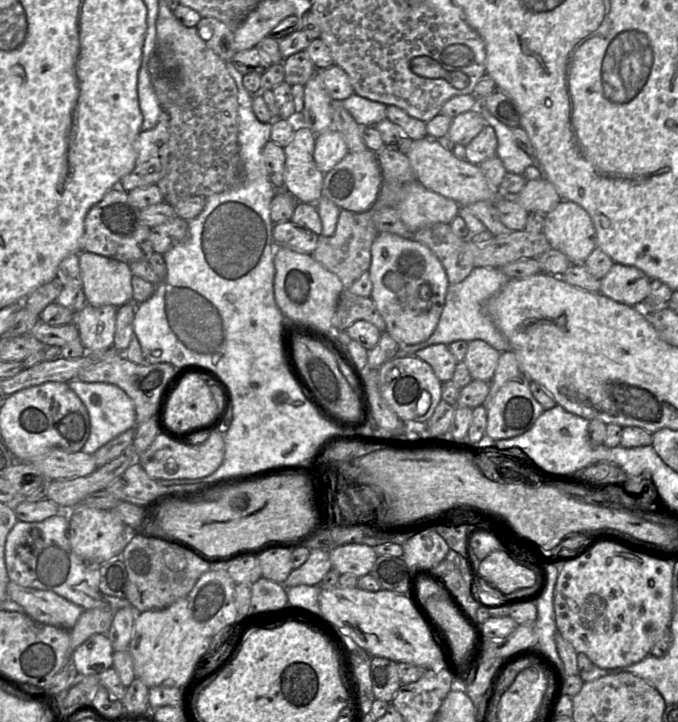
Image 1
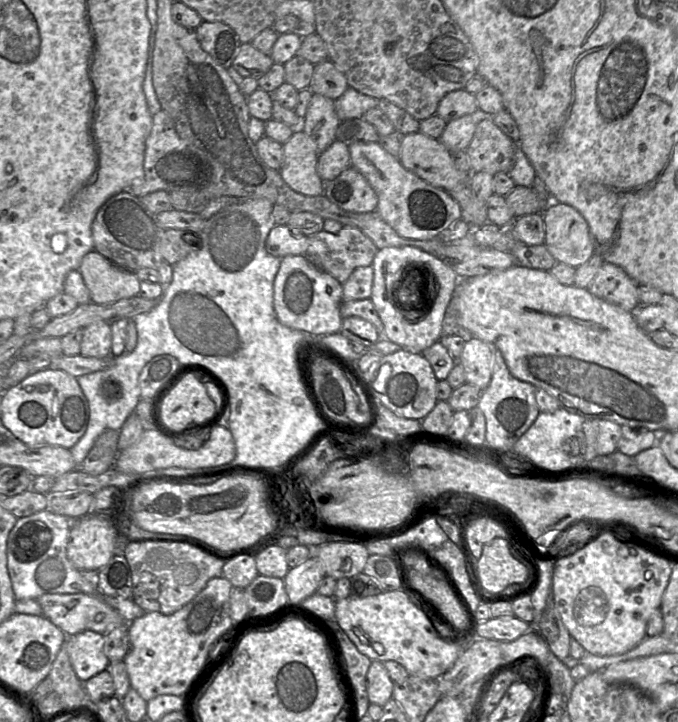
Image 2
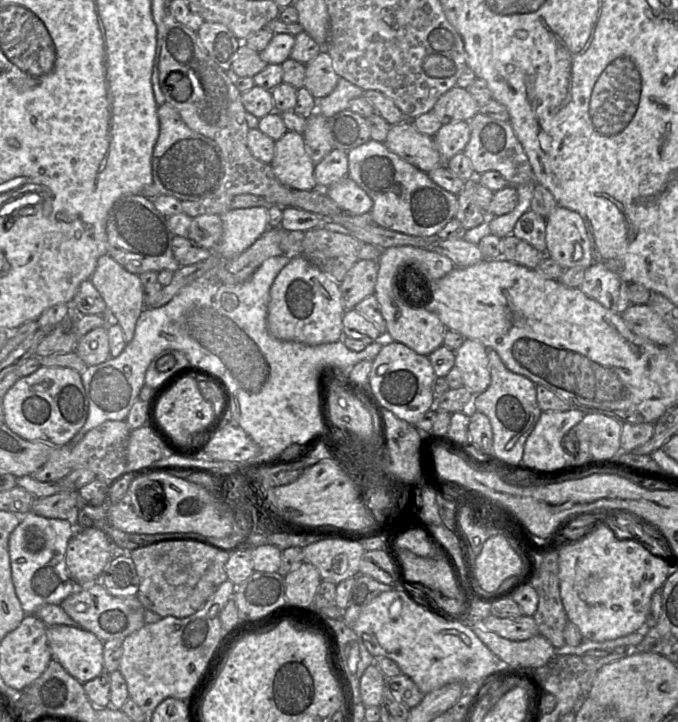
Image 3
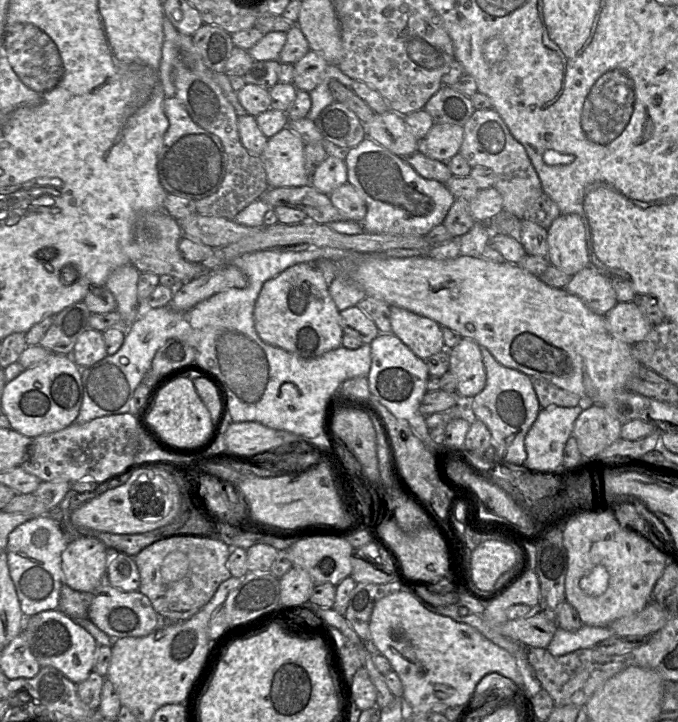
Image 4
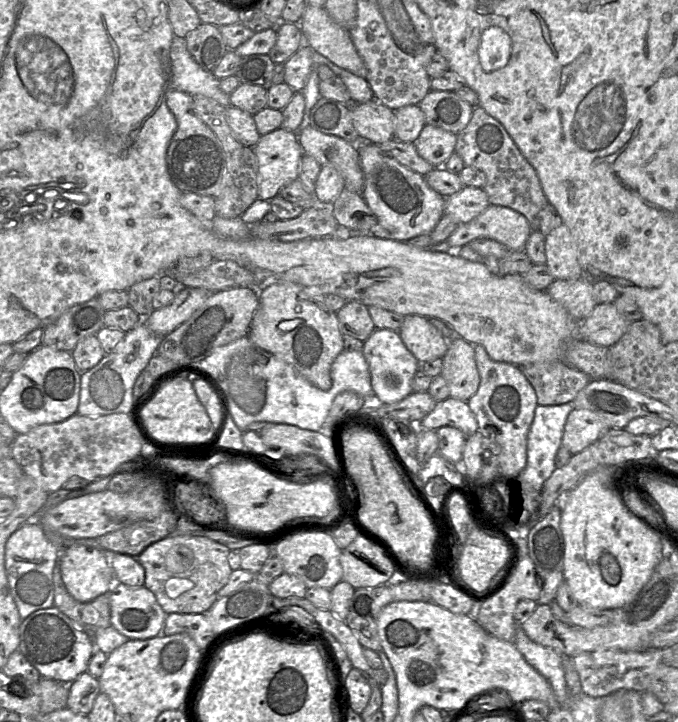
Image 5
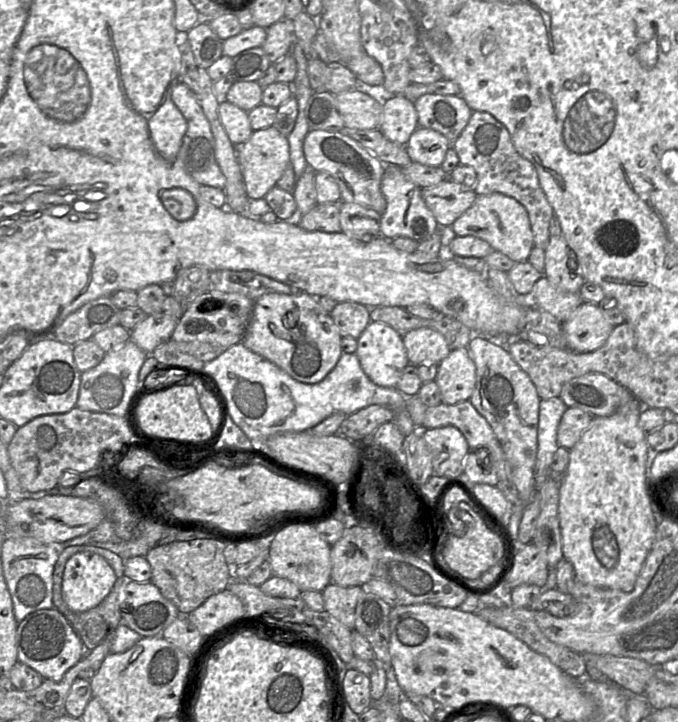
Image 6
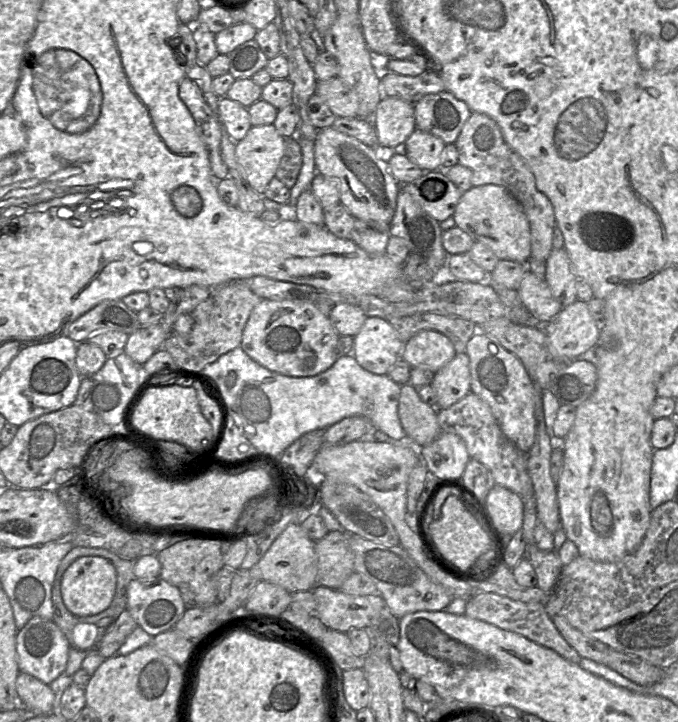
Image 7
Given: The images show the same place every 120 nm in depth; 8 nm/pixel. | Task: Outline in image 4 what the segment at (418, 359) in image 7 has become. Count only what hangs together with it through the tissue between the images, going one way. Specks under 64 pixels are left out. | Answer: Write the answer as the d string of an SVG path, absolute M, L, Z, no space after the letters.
M397 306L390 307L392 333L416 356L426 360L446 349L442 327L437 322Z

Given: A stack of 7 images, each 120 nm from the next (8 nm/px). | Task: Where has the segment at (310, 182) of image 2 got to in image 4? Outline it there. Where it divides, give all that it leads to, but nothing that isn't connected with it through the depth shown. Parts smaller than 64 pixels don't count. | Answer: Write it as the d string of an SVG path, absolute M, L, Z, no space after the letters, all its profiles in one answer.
M287 126L268 139L262 157L270 188L310 184L305 166L305 143Z

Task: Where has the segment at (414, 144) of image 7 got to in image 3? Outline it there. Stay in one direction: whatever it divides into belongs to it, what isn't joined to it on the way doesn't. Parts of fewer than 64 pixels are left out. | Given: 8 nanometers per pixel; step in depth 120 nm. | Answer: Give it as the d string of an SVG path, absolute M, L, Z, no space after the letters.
M458 121L443 125L433 136L433 139L446 163L466 148L470 140L469 121Z

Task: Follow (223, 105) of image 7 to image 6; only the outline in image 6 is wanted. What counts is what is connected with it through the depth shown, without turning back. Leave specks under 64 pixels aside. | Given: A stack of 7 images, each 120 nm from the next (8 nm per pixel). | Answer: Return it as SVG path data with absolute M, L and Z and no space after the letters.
M220 100L218 113L230 141L234 145L243 145L253 133L248 112L226 100Z

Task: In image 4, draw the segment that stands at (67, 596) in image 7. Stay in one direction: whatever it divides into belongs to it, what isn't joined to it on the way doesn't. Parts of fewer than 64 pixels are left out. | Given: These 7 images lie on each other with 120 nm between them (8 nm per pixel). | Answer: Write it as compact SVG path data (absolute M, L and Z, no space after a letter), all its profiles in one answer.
M94 537L68 543L62 553L63 583L78 592L95 592L106 582L108 551Z

